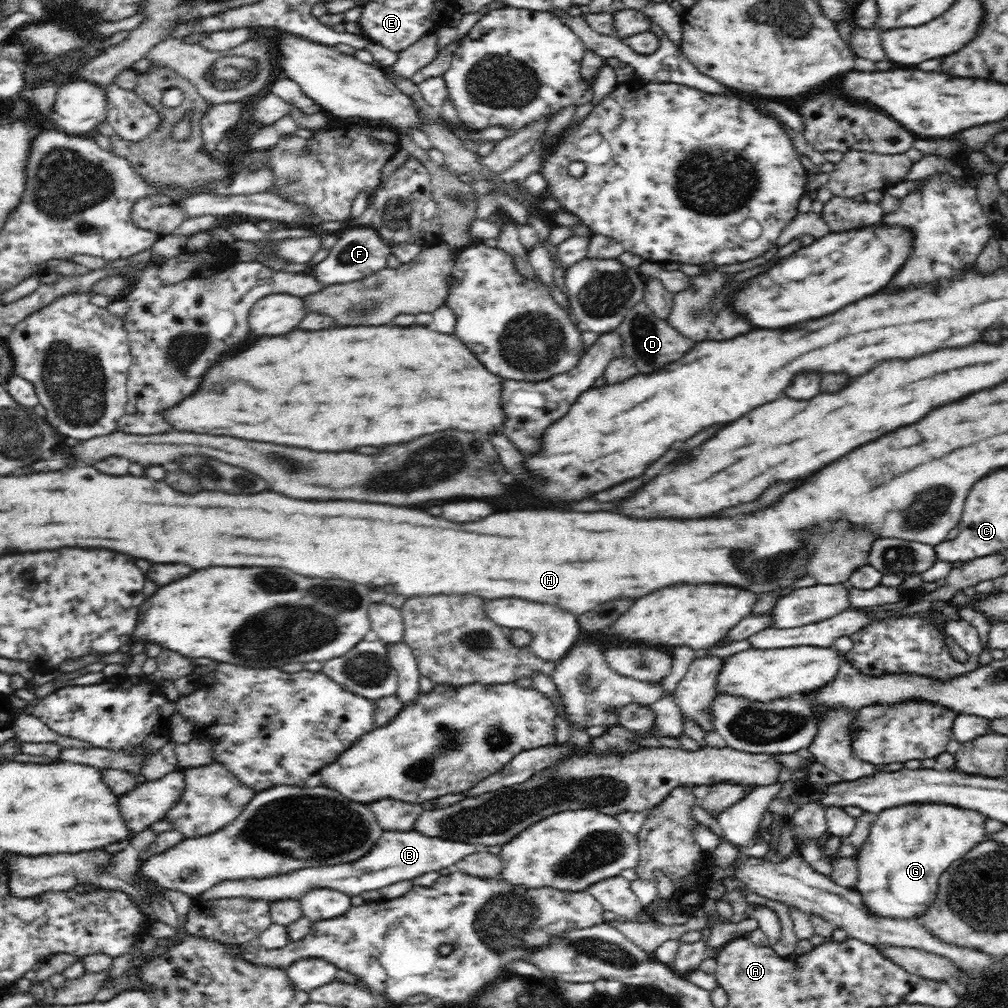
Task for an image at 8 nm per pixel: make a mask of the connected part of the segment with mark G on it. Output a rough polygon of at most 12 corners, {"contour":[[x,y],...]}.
{"contour":[[942,802],[877,814],[857,856],[870,911],[914,919],[988,816]]}

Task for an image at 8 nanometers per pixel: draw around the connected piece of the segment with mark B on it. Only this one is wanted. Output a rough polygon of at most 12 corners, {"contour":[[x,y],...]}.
{"contour":[[387,830],[355,862],[222,882],[201,900],[349,897],[450,869],[480,845]]}

